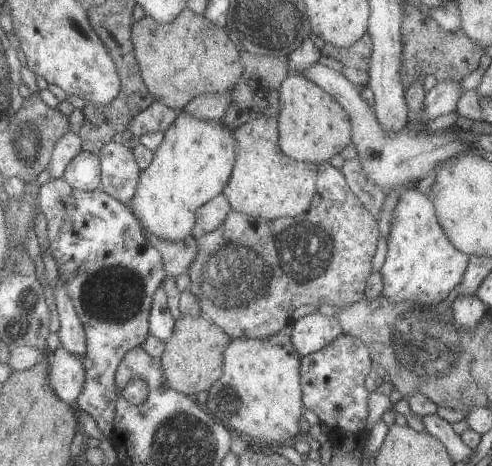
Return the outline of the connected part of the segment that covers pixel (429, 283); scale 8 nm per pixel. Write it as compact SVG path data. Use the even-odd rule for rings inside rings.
M416 187L403 190L394 210L388 241L390 247L382 270L382 294L394 303L411 301L422 305L442 304L463 282L471 256L449 240L429 194L423 194Z

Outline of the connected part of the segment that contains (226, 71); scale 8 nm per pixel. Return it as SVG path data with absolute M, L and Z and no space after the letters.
M187 8L172 23L159 23L145 14L133 22L131 42L141 68L141 78L156 102L178 112L199 95L233 90L245 74L243 50L228 33L227 28L215 26L205 15Z

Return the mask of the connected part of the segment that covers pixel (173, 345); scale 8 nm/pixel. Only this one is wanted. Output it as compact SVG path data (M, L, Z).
M205 316L178 318L173 336L166 342L166 351L162 356L167 386L190 397L211 389L224 376L224 352L231 341L225 329Z

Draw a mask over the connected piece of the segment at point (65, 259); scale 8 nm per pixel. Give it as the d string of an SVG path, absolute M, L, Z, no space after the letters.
M52 178L39 188L39 206L45 214L43 234L57 259L60 274L65 277L66 289L88 334L88 353L82 360L87 370L87 382L84 392L77 399L77 408L88 413L105 438L112 440L118 421L116 406L120 394L116 374L125 355L136 346L145 344L152 334L150 318L154 296L168 275L164 255L148 241L144 226L133 210L103 190L82 191L73 188L64 178Z

